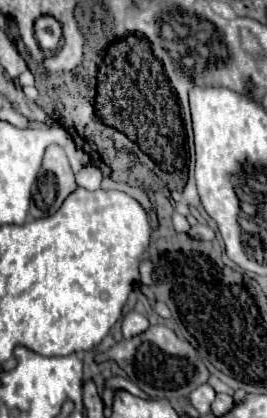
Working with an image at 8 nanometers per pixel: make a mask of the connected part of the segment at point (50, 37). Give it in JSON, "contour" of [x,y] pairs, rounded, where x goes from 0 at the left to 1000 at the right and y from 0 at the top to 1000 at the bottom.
{"contour":[[[191,38],[146,41],[127,60],[131,89],[165,124],[206,124],[232,89],[228,60]]]}

